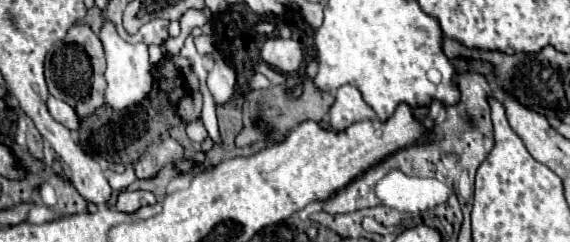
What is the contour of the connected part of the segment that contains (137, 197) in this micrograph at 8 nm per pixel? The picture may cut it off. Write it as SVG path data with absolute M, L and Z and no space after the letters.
M122 191L116 203L116 209L120 213L134 213L144 205L154 205L156 197L150 191Z

